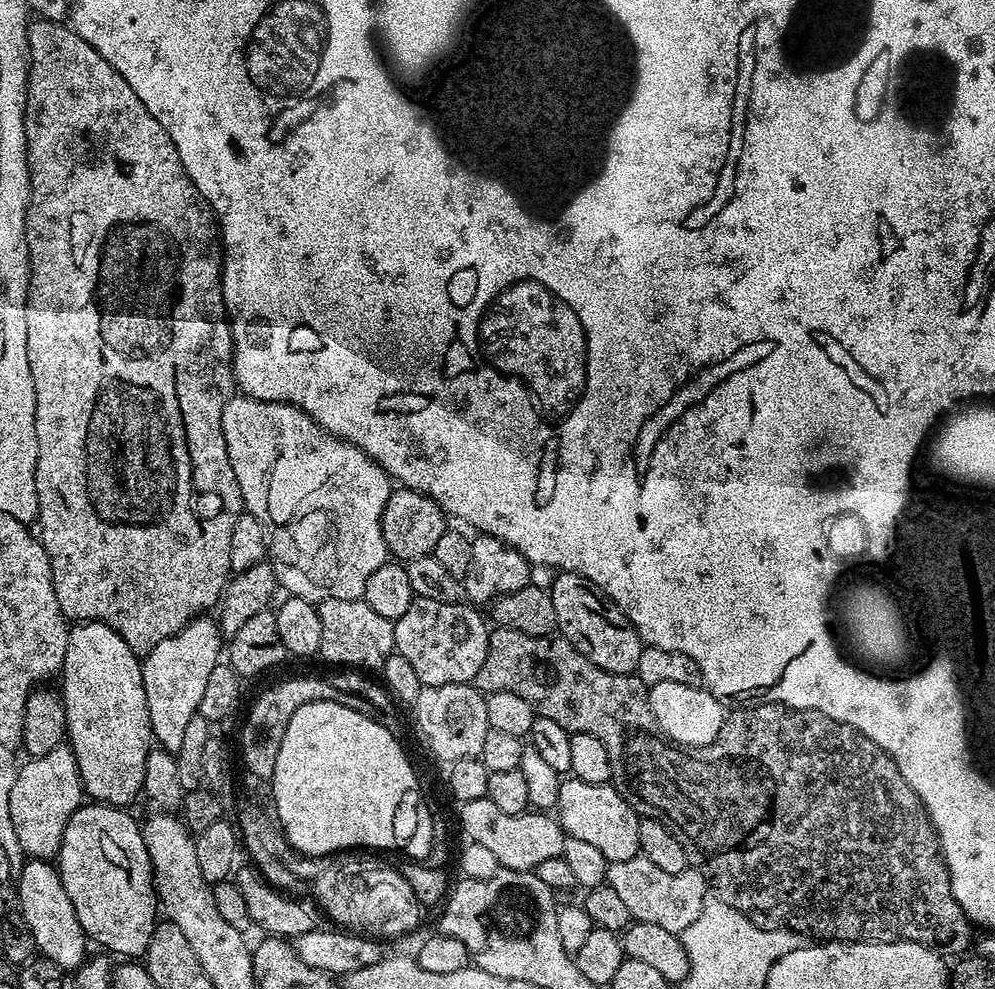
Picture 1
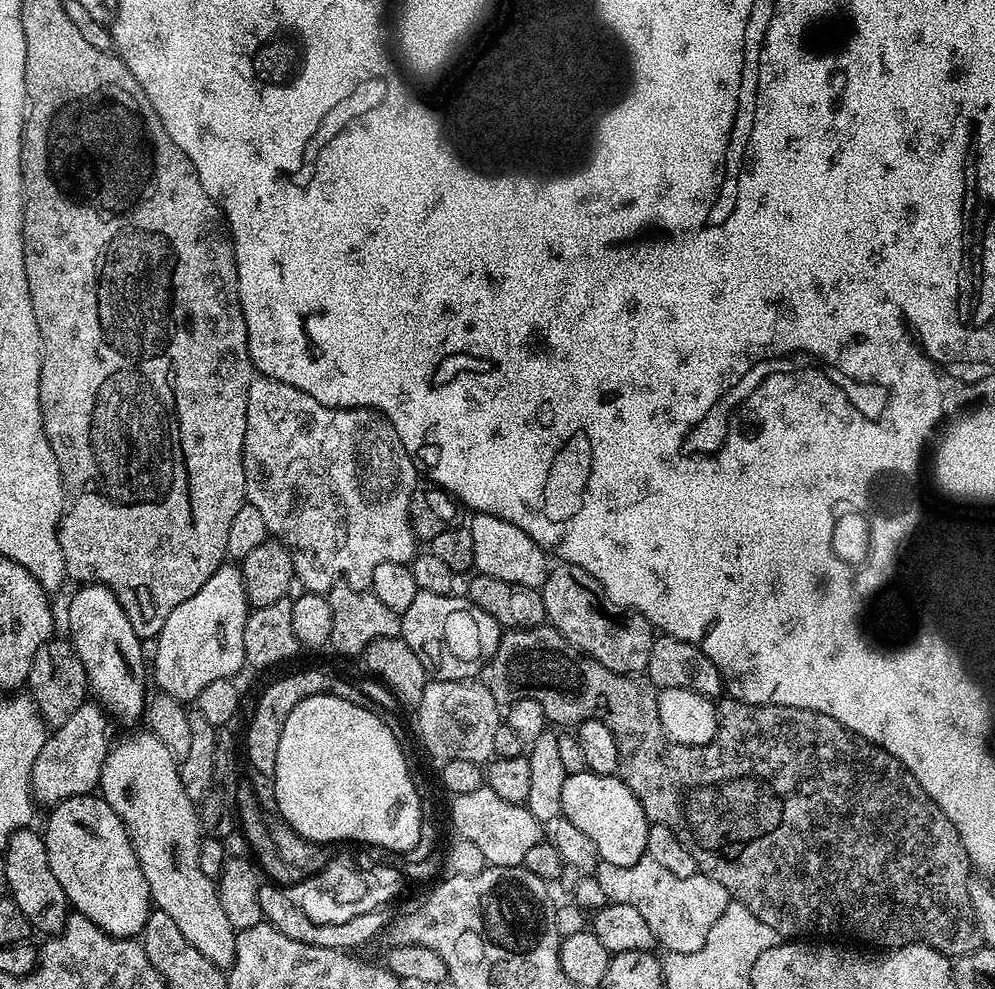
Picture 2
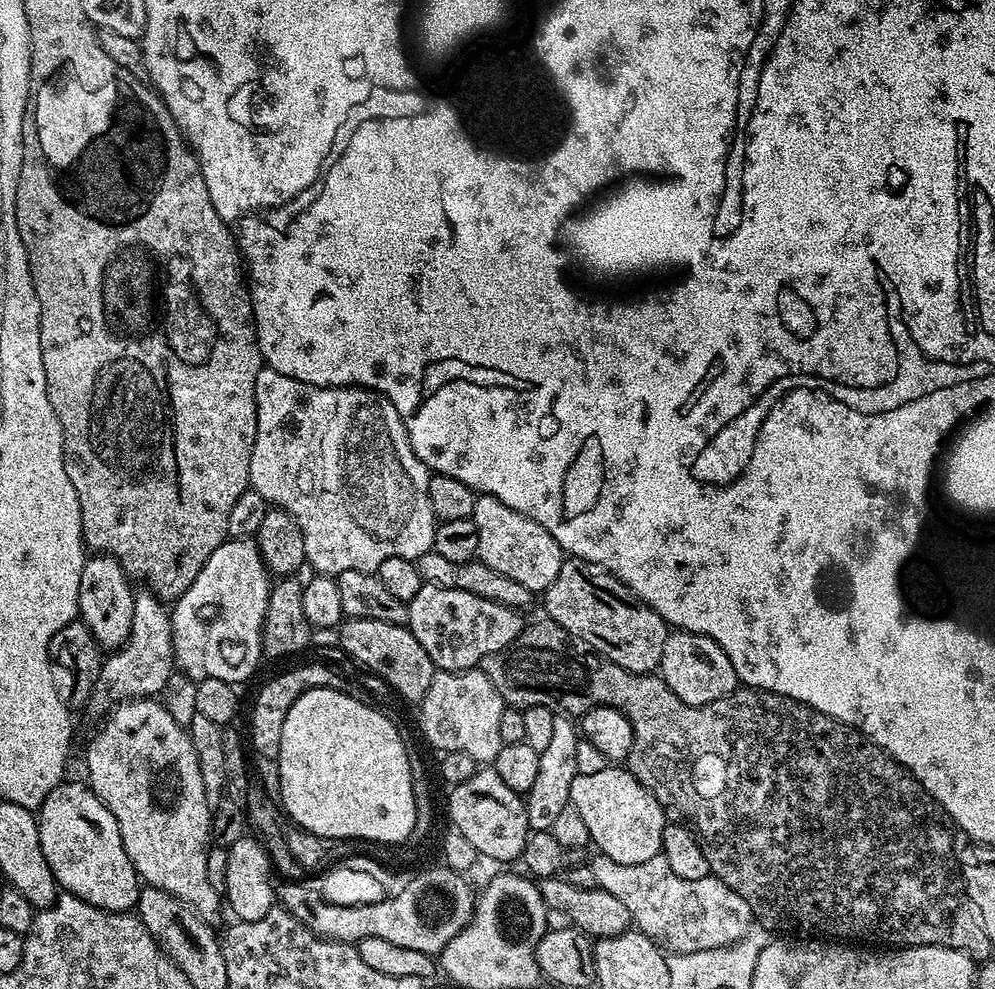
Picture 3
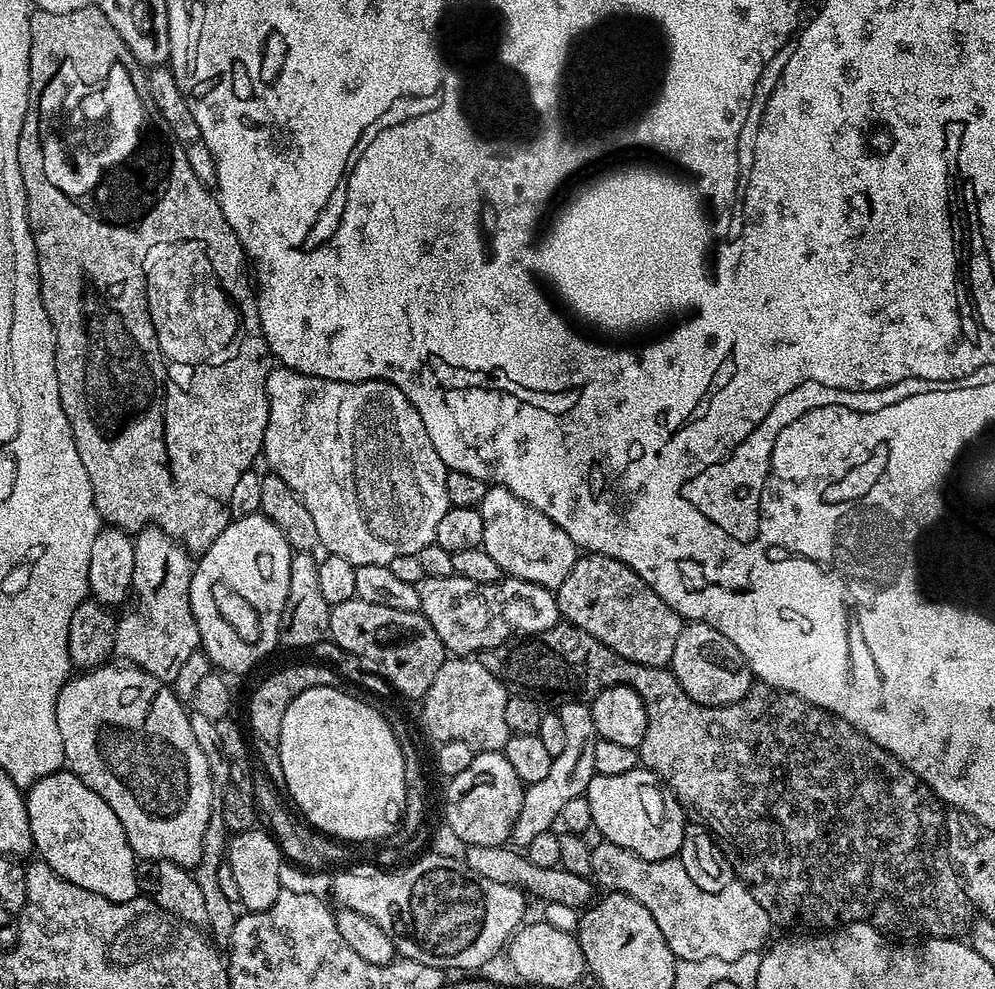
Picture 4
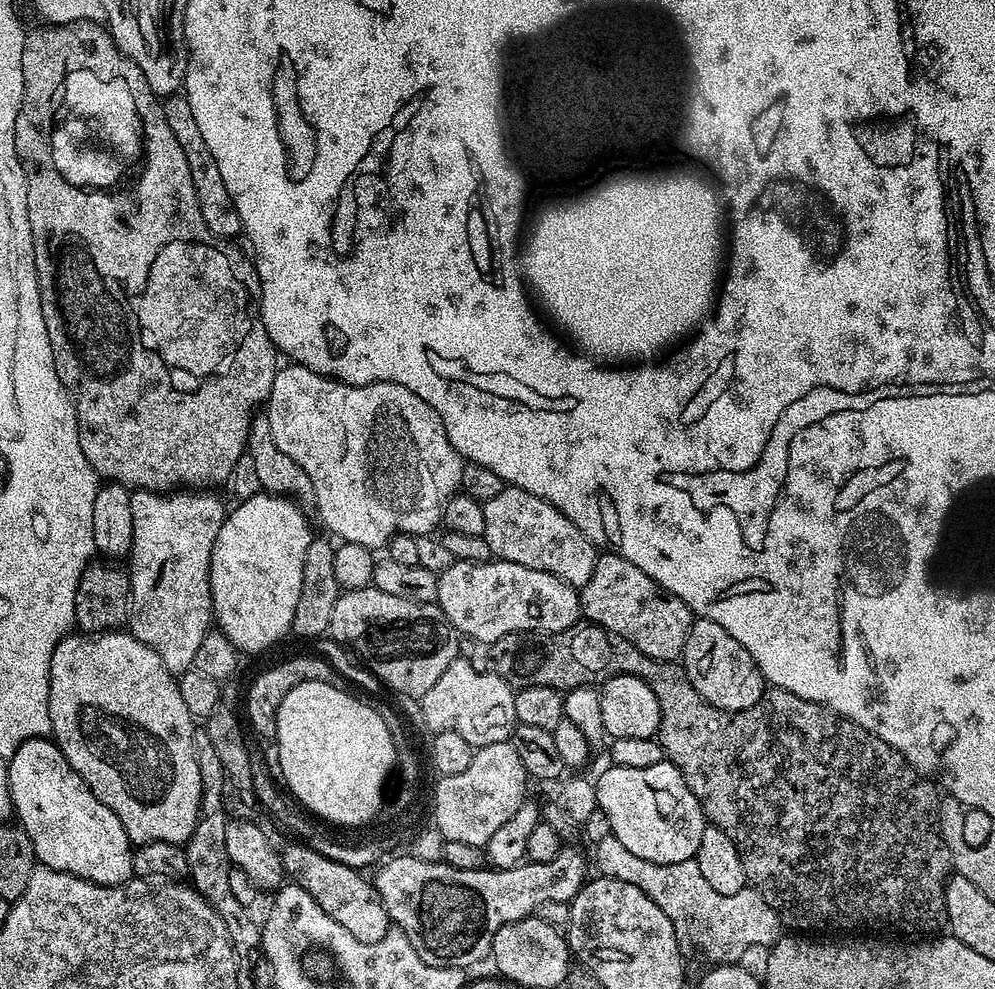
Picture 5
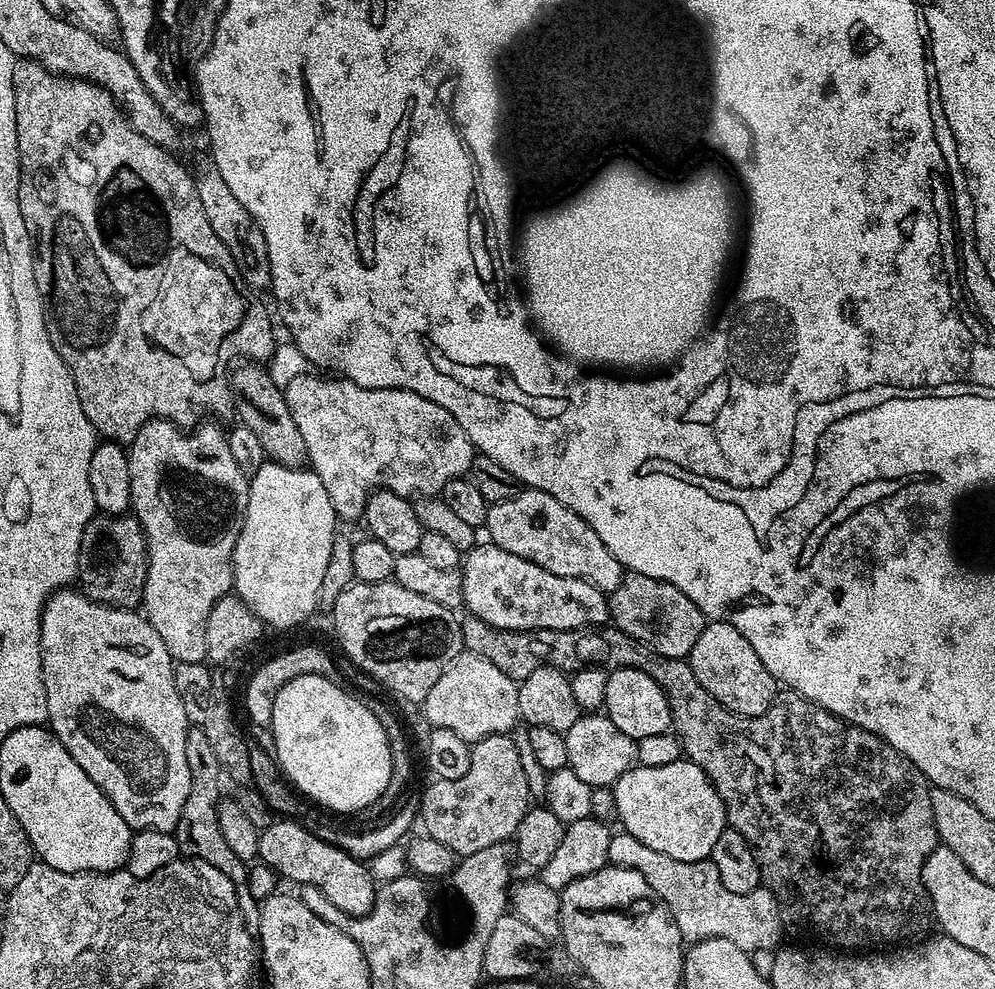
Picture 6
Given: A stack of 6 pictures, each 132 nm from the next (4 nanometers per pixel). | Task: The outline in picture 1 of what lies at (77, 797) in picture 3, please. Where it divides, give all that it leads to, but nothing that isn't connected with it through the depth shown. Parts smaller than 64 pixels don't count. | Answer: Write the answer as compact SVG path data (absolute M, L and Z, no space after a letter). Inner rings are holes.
M99 802L85 803L79 810L70 818L70 822L66 822L66 830L62 834L62 846L58 857L58 871L62 878L62 886L66 890L66 894L70 894L70 902L74 902L74 914L78 914L78 922L82 926L85 937L89 941L92 940L96 944L101 944L109 953L117 952L120 958L140 958L148 951L150 946L150 938L154 934L158 923L158 897L156 895L156 885L152 879L152 863L150 862L150 854L146 850L146 842L144 841L144 833L141 825L136 824L134 817L120 806L110 804L101 804Z

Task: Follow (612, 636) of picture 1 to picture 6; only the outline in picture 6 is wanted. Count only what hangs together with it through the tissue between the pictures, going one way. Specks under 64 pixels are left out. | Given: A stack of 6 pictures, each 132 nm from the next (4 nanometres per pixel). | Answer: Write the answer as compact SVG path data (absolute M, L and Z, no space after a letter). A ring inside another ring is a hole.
M641 572L625 575L624 581L608 596L608 614L611 623L630 638L666 658L679 660L694 650L694 642L698 642L698 634L702 634L706 623L704 612L682 590Z

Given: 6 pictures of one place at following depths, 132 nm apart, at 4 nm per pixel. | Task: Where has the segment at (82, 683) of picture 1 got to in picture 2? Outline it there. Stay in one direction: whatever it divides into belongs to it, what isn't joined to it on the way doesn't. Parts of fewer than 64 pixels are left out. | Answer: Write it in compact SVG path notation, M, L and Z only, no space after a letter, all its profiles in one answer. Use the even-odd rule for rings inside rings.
M86 584L77 589L68 604L67 635L86 670L91 695L99 701L109 717L114 718L117 725L136 724L139 720L141 723L146 712L145 645L140 636L134 634L134 626L130 626L126 610L122 610L118 598L114 598L105 584Z

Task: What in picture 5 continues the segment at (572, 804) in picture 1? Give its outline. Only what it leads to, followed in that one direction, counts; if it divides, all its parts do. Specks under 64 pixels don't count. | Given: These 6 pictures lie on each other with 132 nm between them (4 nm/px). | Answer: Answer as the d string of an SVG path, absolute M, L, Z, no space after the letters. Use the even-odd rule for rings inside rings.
M668 759L641 768L608 766L594 783L599 811L608 819L607 831L630 854L655 864L677 864L695 857L706 827L704 811L686 786L686 778Z

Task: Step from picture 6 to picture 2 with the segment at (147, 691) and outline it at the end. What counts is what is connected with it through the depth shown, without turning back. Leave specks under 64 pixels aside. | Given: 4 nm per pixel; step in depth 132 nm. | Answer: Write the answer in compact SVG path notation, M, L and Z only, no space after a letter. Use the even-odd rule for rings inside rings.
M149 730L136 732L118 744L104 759L99 795L112 807L114 814L118 814L128 831L153 905L170 914L190 946L227 970L236 957L237 929L230 926L226 910L222 910L217 881L202 874L200 813L186 790L182 790L178 760Z

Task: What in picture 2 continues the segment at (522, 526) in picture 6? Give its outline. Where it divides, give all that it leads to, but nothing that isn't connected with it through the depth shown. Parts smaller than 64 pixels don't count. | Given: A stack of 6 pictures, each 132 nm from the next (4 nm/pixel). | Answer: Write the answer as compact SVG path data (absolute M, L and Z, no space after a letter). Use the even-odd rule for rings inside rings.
M485 512L473 515L470 521L474 538L473 569L481 576L502 578L502 582L518 582L518 586L530 586L543 589L550 571L549 557L544 549L526 534L526 530L518 530L514 522L506 522L502 518L494 518L494 514Z

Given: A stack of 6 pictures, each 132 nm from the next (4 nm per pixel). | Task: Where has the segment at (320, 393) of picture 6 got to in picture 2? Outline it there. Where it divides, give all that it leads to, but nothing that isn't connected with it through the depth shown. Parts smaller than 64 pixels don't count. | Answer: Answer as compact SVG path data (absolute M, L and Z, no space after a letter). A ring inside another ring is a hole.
M257 375L248 387L246 402L246 434L242 449L242 475L247 503L258 506L262 519L266 521L269 533L279 540L292 556L292 565L296 571L295 579L304 583L309 592L327 593L334 585L346 582L352 588L371 589L374 569L382 566L382 562L398 562L408 564L418 551L416 535L412 533L412 523L408 520L408 511L414 490L418 487L418 469L416 463L406 454L406 446L402 446L402 438L398 438L398 430L374 408L331 408L290 386L269 376Z

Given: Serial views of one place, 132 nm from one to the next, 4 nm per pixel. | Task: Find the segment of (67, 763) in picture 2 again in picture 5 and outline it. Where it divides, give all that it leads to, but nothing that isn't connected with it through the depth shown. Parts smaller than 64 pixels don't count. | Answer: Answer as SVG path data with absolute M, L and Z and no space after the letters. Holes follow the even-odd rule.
M136 490L131 493L134 538L130 561L132 601L128 607L127 631L138 642L150 646L168 671L179 674L189 671L202 638L213 627L212 595L210 594L210 562L212 547L218 538L218 530L226 515L226 507L212 490L172 490L167 494L151 490Z

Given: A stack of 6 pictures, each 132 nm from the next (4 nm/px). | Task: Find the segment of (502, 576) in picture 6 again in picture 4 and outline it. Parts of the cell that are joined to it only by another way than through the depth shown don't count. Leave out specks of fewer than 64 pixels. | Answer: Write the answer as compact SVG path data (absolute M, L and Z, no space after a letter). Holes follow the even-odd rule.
M457 575L446 578L425 576L418 587L420 611L443 642L445 653L456 658L468 658L488 648L497 648L513 638L537 636L539 632L553 628L561 619L555 591L534 582L501 578L493 584L479 584Z

